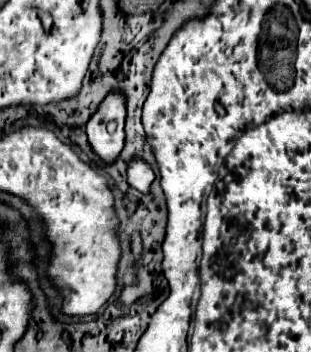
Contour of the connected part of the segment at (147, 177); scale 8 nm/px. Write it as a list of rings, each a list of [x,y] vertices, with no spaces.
[[[134,157],[128,165],[128,183],[130,187],[138,189],[140,193],[150,193],[150,185],[154,181],[154,171],[152,167],[142,159],[142,157]]]

